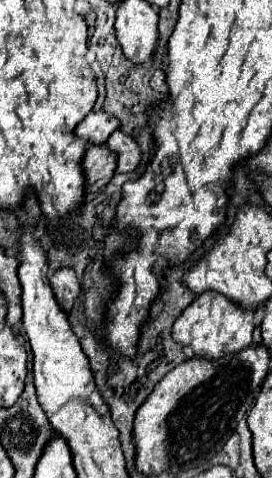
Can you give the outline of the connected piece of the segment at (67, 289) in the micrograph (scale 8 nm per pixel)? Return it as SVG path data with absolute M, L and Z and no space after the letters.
M63 267L51 275L49 283L51 283L51 289L53 289L55 299L61 305L61 309L69 311L73 307L75 297L79 295L79 279L77 279L75 271L71 267Z

